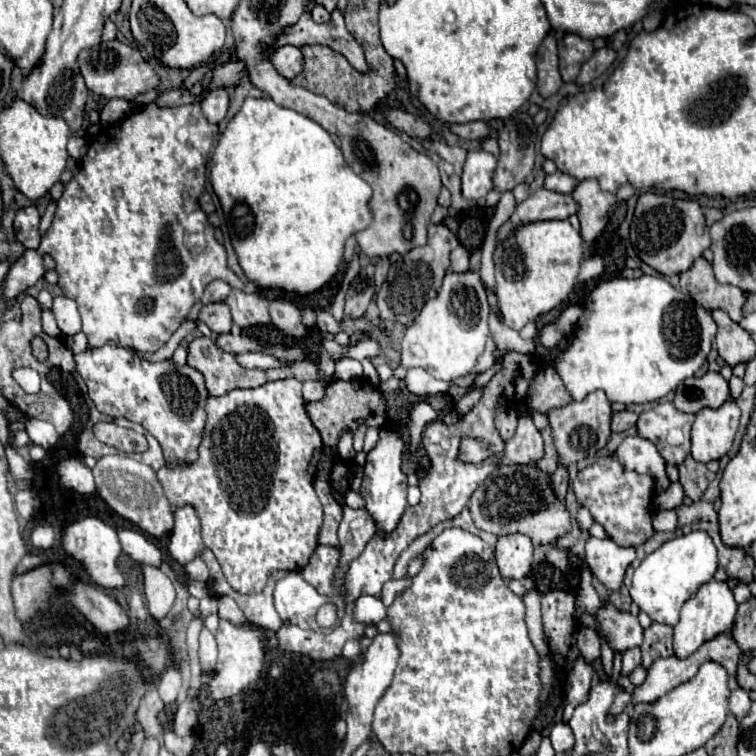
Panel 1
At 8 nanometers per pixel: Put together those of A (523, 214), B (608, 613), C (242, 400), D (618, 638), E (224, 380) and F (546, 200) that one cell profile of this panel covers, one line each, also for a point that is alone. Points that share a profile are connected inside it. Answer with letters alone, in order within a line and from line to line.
A F
B D
C
E

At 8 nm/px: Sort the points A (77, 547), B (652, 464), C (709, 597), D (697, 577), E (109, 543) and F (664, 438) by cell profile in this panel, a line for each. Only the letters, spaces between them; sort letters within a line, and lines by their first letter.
A E
B
C
D
F

